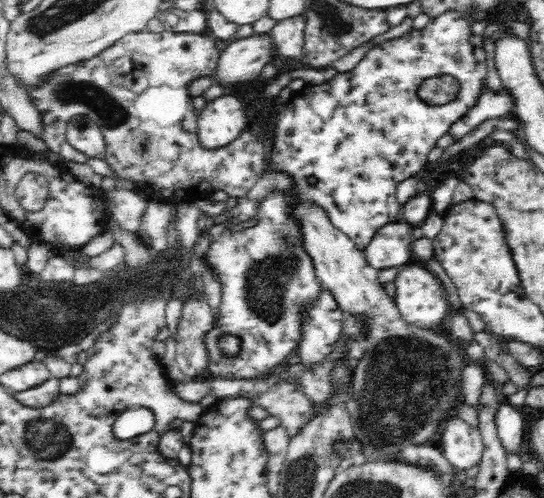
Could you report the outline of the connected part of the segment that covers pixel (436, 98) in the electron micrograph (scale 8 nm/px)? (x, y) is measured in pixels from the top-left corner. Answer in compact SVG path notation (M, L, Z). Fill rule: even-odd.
M437 75L429 79L423 79L414 95L416 100L425 102L431 107L451 105L451 101L457 99L460 92L460 83L451 75Z

